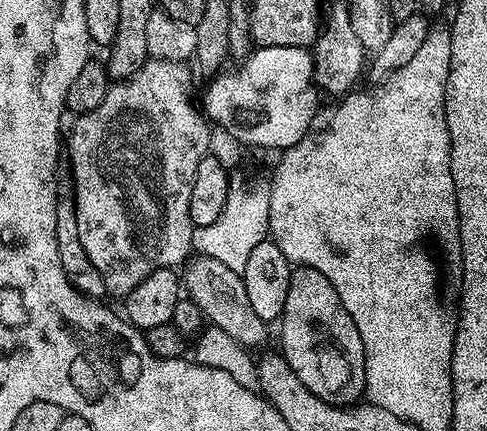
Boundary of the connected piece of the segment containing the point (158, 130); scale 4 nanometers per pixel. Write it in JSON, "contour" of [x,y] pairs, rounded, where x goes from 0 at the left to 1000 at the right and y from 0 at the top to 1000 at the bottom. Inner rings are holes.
{"contour":[[[308,135],[281,162],[269,181],[236,188],[226,211],[205,232],[205,251],[179,265],[162,265],[150,276],[152,295],[144,302],[144,323],[133,323],[131,348],[144,355],[144,404],[152,411],[152,445],[148,462],[154,478],[158,527],[164,538],[164,559],[181,603],[195,617],[199,631],[211,643],[220,684],[244,682],[257,687],[296,650],[296,640],[312,640],[322,626],[366,622],[392,596],[398,513],[386,492],[386,464],[394,464],[394,418],[402,418],[402,390],[415,367],[425,364],[431,339],[431,302],[425,276],[413,253],[390,230],[390,162],[388,151],[372,144],[347,144],[326,135]]]}

